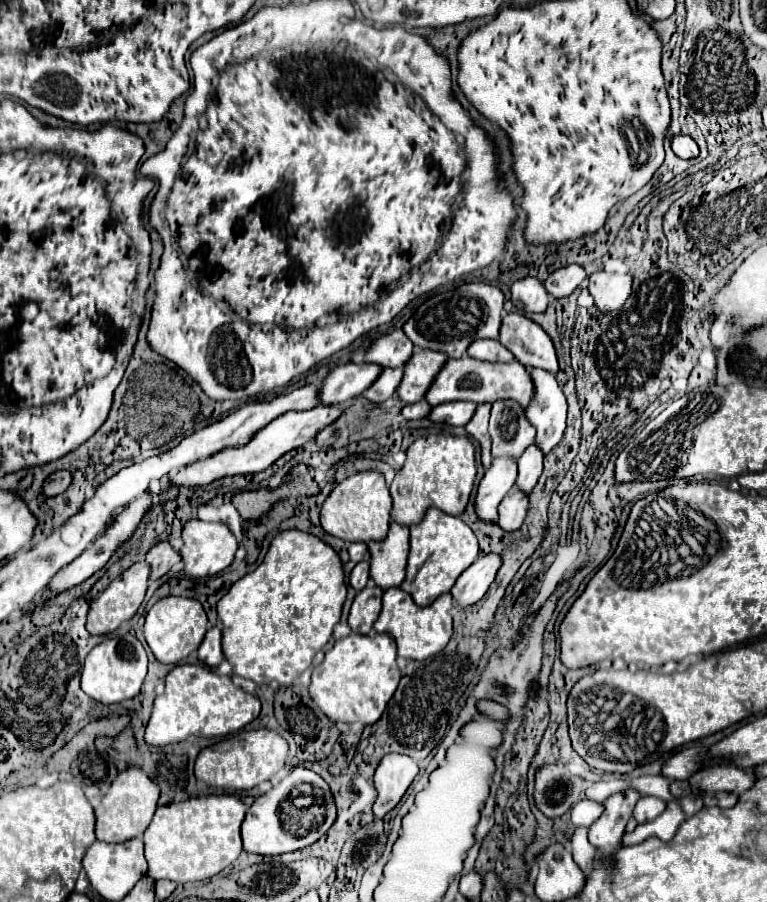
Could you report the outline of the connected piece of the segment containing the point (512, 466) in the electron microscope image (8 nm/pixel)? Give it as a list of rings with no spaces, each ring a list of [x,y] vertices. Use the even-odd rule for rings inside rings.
[[[495,458],[477,488],[475,512],[483,522],[497,522],[497,506],[505,494],[515,486],[517,462],[509,458]]]

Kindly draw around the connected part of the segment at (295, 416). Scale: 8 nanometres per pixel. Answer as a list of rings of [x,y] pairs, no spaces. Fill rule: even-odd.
[[[317,406],[317,408],[305,410],[305,412],[283,414],[283,416],[275,418],[273,422],[269,422],[269,426],[261,428],[245,446],[239,446],[233,450],[221,450],[221,454],[213,454],[213,458],[201,458],[201,462],[193,462],[193,466],[185,466],[177,474],[173,474],[171,482],[179,484],[179,486],[205,486],[217,478],[261,472],[261,470],[269,468],[277,458],[281,458],[291,448],[301,448],[307,442],[313,442],[313,438],[317,438],[319,430],[329,426],[329,422],[333,422],[333,418],[341,418],[341,410],[345,410],[345,408],[343,406]]]

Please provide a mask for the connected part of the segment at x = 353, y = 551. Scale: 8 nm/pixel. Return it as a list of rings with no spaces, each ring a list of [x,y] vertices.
[[[355,542],[355,544],[349,544],[349,556],[351,556],[351,562],[361,562],[367,558],[367,544],[365,542]]]

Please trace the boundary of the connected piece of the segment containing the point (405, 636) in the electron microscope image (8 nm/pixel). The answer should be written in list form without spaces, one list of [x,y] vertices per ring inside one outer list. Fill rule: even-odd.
[[[389,588],[383,594],[383,610],[375,622],[375,630],[387,632],[395,638],[399,656],[411,658],[411,660],[425,660],[425,658],[441,652],[447,646],[451,632],[453,632],[453,620],[449,614],[451,608],[453,608],[451,594],[441,594],[433,604],[421,608],[401,588]]]

